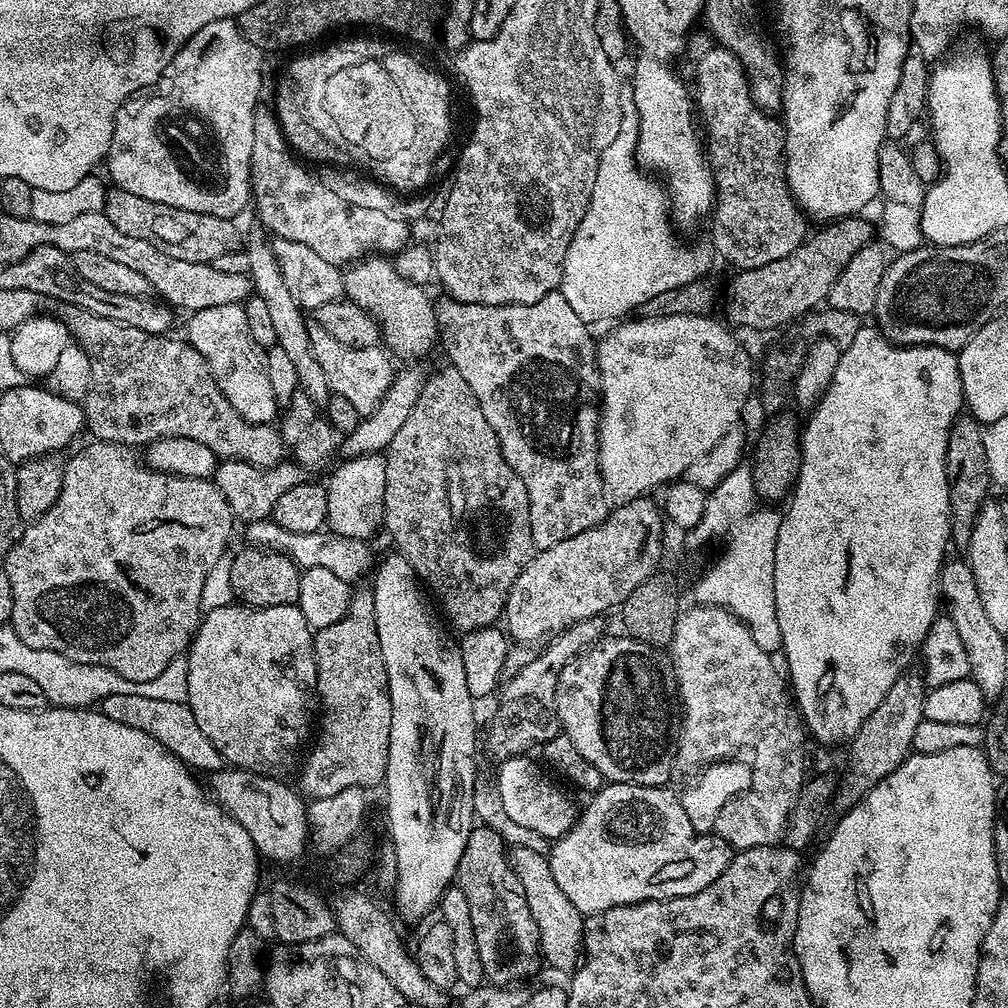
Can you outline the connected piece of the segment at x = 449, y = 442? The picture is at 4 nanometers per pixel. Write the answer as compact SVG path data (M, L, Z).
M444 366L441 372L436 372L427 377L422 386L422 394L418 394L418 402L414 402L414 410L410 410L410 418L406 418L402 430L398 430L398 434L394 434L394 442L390 442L390 446L383 453L384 465L386 466L386 494L384 495L384 523L383 527L388 528L388 532L392 535L392 540L396 543L395 551L401 556L408 559L408 563L412 565L417 577L422 578L423 583L432 587L434 595L440 599L440 604L444 607L444 612L448 615L447 623L457 628L457 633L463 634L470 630L478 630L479 628L491 628L501 619L504 611L504 600L508 597L508 592L514 586L514 582L518 578L518 574L522 574L524 567L532 561L534 553L537 551L534 546L534 538L530 530L530 498L526 494L526 486L522 486L522 478L518 478L518 474L514 474L514 470L510 470L510 462L506 462L506 458L502 454L502 446L498 442L498 438L494 434L494 430L490 430L490 422L486 422L486 414L482 414L482 406L478 406L478 398L474 398L474 390L470 390L470 386L466 386L466 378L462 378L462 374L458 374L458 370L451 366Z

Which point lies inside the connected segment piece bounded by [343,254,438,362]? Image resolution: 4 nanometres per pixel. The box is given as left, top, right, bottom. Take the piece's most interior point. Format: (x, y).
(407, 316)

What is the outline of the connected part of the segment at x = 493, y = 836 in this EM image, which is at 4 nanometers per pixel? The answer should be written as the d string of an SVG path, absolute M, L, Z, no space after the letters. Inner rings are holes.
M473 827L462 862L458 862L456 867L455 883L470 902L470 922L474 922L474 942L478 942L478 958L482 958L485 981L492 986L516 986L524 982L520 980L526 979L535 970L536 963L541 963L540 935L538 926L534 926L530 906L526 906L526 898L522 895L522 882L518 882L514 870L508 865L504 839L489 828Z

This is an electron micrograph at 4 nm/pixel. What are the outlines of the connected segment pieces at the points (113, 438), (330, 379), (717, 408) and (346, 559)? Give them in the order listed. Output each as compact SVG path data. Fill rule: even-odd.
M60 304L58 315L64 321L64 325L68 327L69 337L74 338L75 343L86 350L86 354L90 358L90 366L94 370L92 389L88 392L87 398L82 401L82 407L87 431L89 433L92 431L96 440L105 440L107 444L126 444L129 446L140 444L139 446L147 446L150 441L158 438L194 438L194 442L202 442L202 446L210 446L210 450L214 450L214 454L220 460L245 460L254 466L269 468L285 459L284 451L286 451L286 445L284 439L280 436L279 427L272 424L252 424L246 418L242 418L242 414L238 414L238 410L234 410L234 406L230 406L230 402L226 402L222 390L218 390L204 355L198 350L194 350L191 344L183 339L180 339L181 341L175 340L175 335L172 334L167 336L146 334L146 330L134 330L134 326L122 326L118 322L110 322L110 318L95 316L90 310L79 308L73 304Z
M315 322L308 325L310 346L314 350L314 358L318 358L318 366L326 373L326 382L335 395L347 398L354 405L354 410L360 412L361 417L369 416L384 397L384 391L392 384L394 375L393 357L383 347L359 348L345 346L342 342L334 342L322 326Z
M655 316L654 318L628 318L617 323L604 337L599 337L596 345L596 363L600 365L602 377L602 403L600 406L600 473L604 479L604 491L613 501L627 502L648 494L651 488L659 489L669 482L675 482L687 473L698 458L702 458L726 435L731 428L741 422L744 403L752 392L752 360L748 352L732 337L731 327L719 324L707 316Z
M269 518L266 520L253 520L247 525L248 528L244 532L244 536L249 545L254 548L266 548L270 552L281 552L284 556L289 556L294 561L297 568L303 570L305 568L325 568L331 570L334 574L338 574L338 578L355 582L363 572L371 573L374 568L374 560L372 564L372 548L371 543L359 540L356 536L343 536L331 530L321 530L311 532L310 534L294 534L294 530L286 530L281 524L277 524L275 520Z

